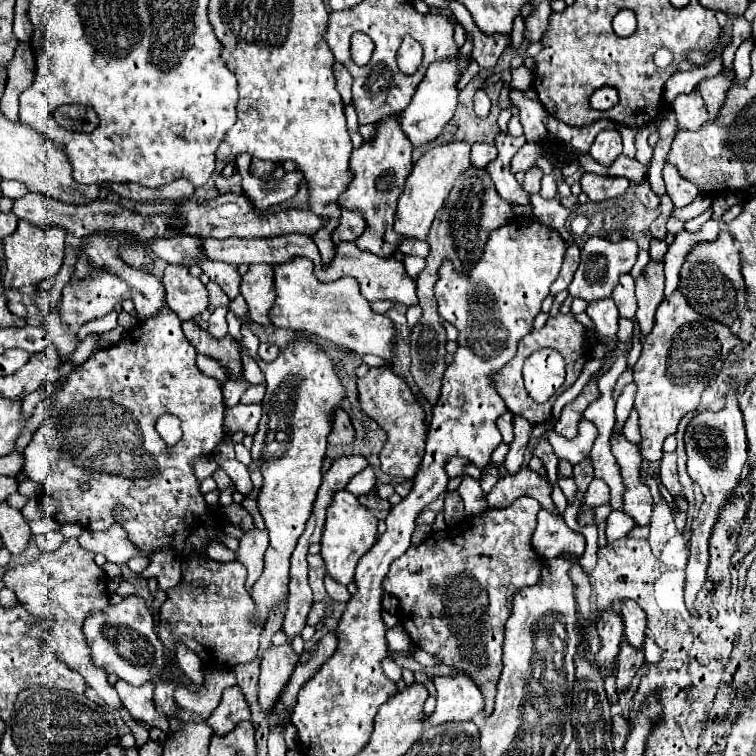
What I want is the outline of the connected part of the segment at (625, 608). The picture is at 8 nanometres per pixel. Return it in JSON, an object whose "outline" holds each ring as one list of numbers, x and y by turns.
{"outline":[[622,600,620,606,620,618,624,622,626,638,632,646,642,648,644,636,646,636,646,614,634,600]]}

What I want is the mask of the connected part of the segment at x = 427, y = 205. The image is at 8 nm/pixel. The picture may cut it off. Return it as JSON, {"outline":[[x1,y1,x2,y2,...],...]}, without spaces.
{"outline":[[450,140,442,146,434,146,434,148,426,150,422,154,422,158,418,158,418,162,414,162,412,172,406,178,406,188,398,200,394,230,402,236,424,240,432,226,436,212,442,208,444,200,448,198,448,194,454,186,454,180,458,178,458,174,466,172,468,168,470,168,470,144,464,140]]}

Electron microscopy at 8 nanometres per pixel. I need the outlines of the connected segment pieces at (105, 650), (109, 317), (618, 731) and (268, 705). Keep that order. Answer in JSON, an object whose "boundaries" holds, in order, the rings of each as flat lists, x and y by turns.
{"boundaries":[[[126,596,120,604,90,614,84,622,84,634,94,656,94,666,116,674,134,686,158,680,166,668,168,656,164,654,164,646,156,634,154,616,146,606,146,600,140,596]],[[113,310,102,318,92,320,80,327,77,336,78,340,83,341,84,338,90,333,104,333,113,330,117,327,118,313]],[[612,716,612,742,618,752,624,748,628,734,630,734,630,722,624,716]],[[290,644,284,646,270,646,262,654,260,662,260,680,258,680,258,702,264,712,272,712,282,688,286,686,294,666,298,662,298,654,292,650]]]}

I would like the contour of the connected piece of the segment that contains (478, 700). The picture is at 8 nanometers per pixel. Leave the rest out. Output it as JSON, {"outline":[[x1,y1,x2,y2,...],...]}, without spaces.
{"outline":[[434,676,436,686,436,710,430,716,430,724,438,726,444,722,472,720,478,712,484,710,484,698,476,682,462,676]]}

